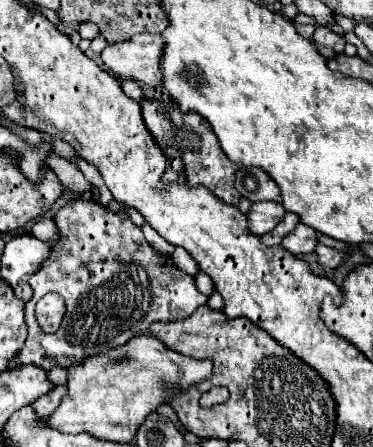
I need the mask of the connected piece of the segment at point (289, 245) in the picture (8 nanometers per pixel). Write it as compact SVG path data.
M298 224L288 236L284 236L282 246L284 246L290 254L294 254L294 256L314 252L314 248L318 246L316 230L312 230L310 226L300 226L300 224Z

